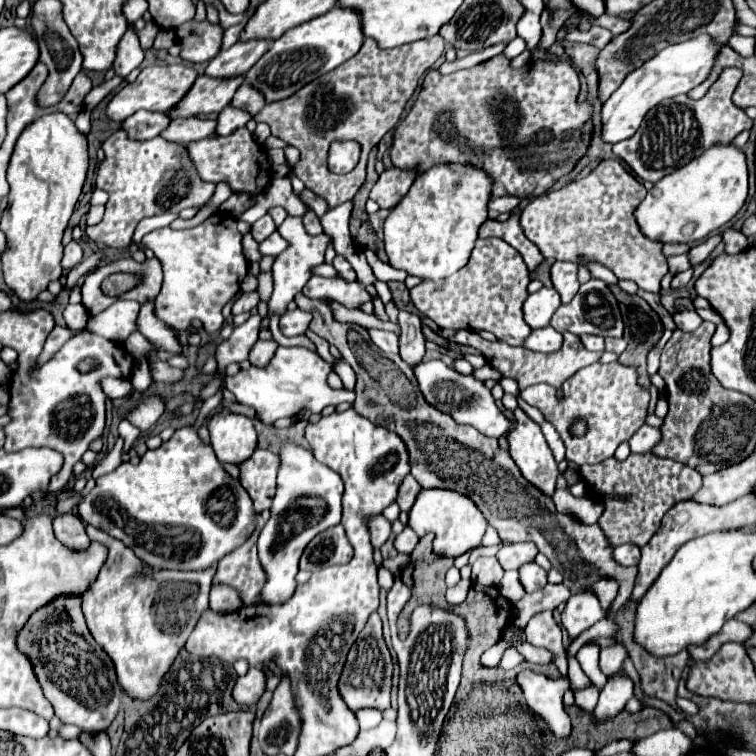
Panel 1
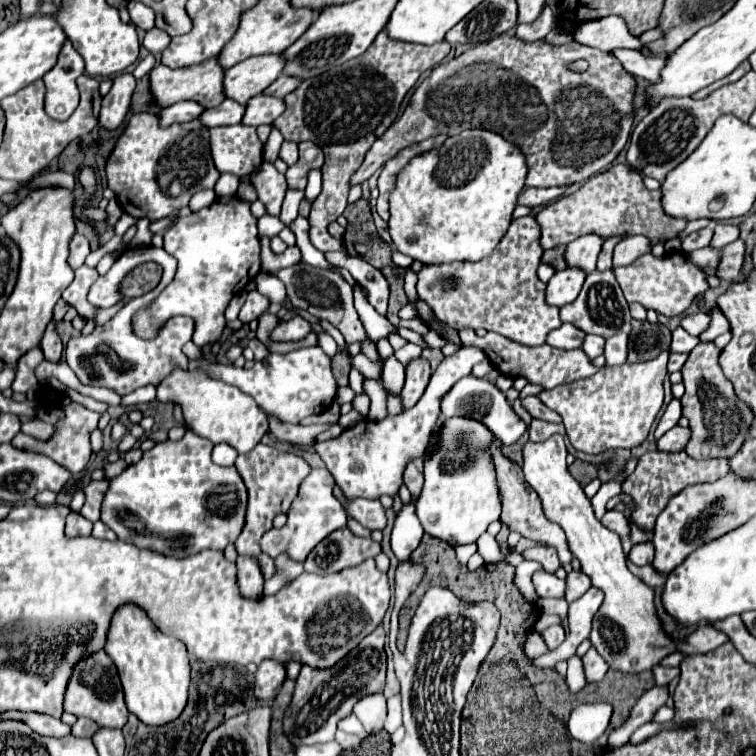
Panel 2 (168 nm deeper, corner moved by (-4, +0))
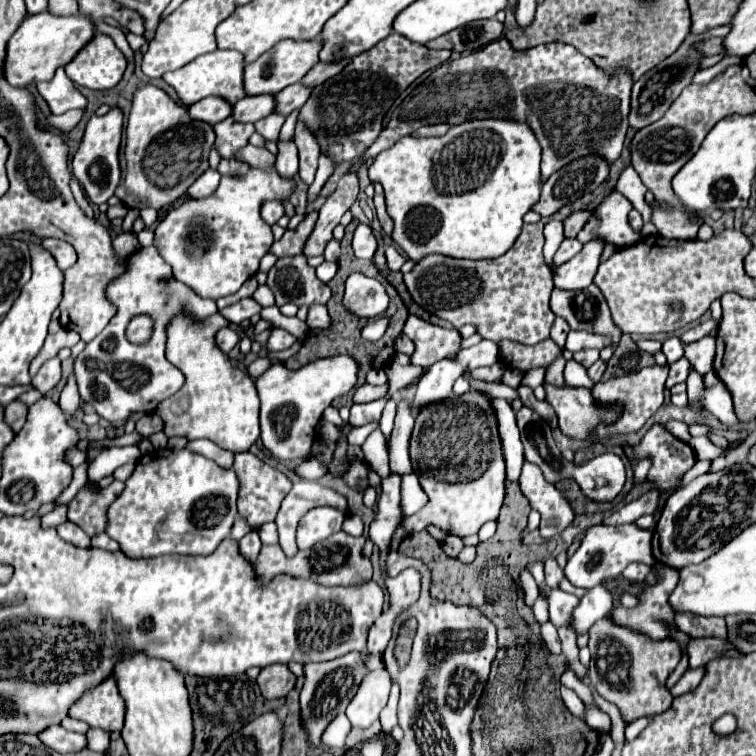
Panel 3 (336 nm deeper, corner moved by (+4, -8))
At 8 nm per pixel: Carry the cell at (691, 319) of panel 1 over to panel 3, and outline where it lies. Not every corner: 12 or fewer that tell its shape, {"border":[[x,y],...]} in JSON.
{"border":[[678,337],[662,343],[668,363],[684,355],[684,345]]}

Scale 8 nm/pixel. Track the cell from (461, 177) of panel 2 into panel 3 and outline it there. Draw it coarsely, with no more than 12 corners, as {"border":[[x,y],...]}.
{"border":[[524,121],[378,153],[392,239],[494,259],[542,191]]}

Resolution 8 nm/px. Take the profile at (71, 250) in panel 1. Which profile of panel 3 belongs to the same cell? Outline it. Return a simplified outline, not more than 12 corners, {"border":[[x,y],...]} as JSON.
{"border":[[42,239],[60,269],[76,263],[76,251],[68,241]]}

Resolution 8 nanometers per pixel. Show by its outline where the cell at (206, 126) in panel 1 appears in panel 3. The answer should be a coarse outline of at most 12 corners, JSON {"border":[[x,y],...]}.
{"border":[[276,95],[234,103],[234,119],[254,123],[274,113]]}

